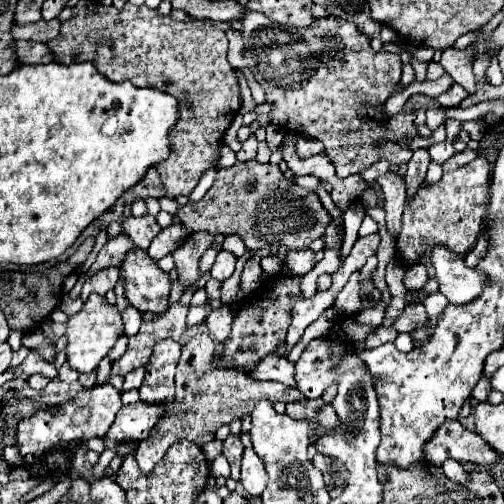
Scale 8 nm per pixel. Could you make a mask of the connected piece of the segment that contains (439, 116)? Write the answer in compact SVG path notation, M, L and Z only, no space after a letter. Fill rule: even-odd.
M432 101L428 111L426 111L426 125L434 131L438 125L442 125L446 121L444 113L442 113L442 107L438 105L438 101Z

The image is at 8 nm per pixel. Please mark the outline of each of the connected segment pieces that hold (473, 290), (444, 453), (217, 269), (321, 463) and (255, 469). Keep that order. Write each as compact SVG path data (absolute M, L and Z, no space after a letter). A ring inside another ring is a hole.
M442 245L432 247L430 263L436 269L440 293L454 305L464 305L482 293L486 277L464 265L464 259Z
M446 421L424 445L424 459L442 465L446 459L470 461L476 465L492 465L500 459L478 433L468 431L460 421Z
M222 249L214 261L214 267L210 269L210 275L218 281L224 281L234 273L234 267L236 267L236 257L230 251Z
M320 453L312 459L312 463L316 469L322 471L330 497L338 497L346 487L346 465L340 463L338 459L332 459L332 457L326 457Z
M246 449L242 455L242 479L240 481L246 489L246 493L252 497L258 497L262 493L262 489L266 487L268 477L266 477L264 463L252 449Z

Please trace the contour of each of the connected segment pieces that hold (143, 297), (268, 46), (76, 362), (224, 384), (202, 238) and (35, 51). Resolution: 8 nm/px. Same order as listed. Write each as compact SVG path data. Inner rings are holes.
M132 249L122 267L126 279L126 299L138 311L164 315L168 311L170 297L170 275L158 267L154 259L146 255L146 251Z
M246 11L242 13L240 17L240 23L242 23L242 39L244 39L244 61L246 61L246 67L254 73L254 79L262 85L264 93L266 93L266 103L272 105L272 111L270 111L270 123L272 125L280 125L282 129L288 127L288 133L300 133L300 135L310 135L318 141L324 143L324 153L330 157L330 161L334 163L336 167L336 175L338 177L348 177L352 173L360 173L364 171L366 167L370 167L372 163L376 163L380 157L378 153L374 151L374 143L378 139L392 139L388 137L388 129L386 129L386 123L388 123L388 117L384 113L384 101L390 97L390 91L392 87L400 81L400 73L402 73L402 63L400 63L400 55L396 53L388 53L388 51L372 51L370 43L368 43L368 37L364 33L360 33L356 29L354 23L350 21L344 21L340 17L320 17L316 19L312 25L308 27L282 27L282 25L276 25L274 21L266 21L266 17L262 13L254 13L254 11Z
M92 293L88 297L88 301L84 303L84 307L72 315L68 319L68 329L66 329L66 357L68 357L68 365L72 369L76 369L78 373L90 373L96 369L96 365L100 363L102 357L106 357L106 353L112 349L112 345L116 343L116 337L124 331L122 325L122 315L120 311L110 305L108 301L104 301L104 297Z
M208 333L194 335L186 345L182 345L182 355L176 369L176 397L180 397L178 411L172 417L160 421L158 427L154 427L152 433L144 441L140 441L134 453L142 473L150 473L156 467L156 463L164 457L166 449L180 439L178 435L202 447L204 443L212 441L220 425L252 413L252 409L262 399L268 399L272 403L276 401L292 403L304 399L304 395L298 389L286 387L278 381L256 381L248 377L248 373L244 371L218 367L214 361L214 341Z
M192 233L186 237L186 241L172 253L178 277L184 287L192 287L200 279L198 271L198 261L202 253L212 245L212 235L210 233Z
M16 41L14 55L20 65L38 65L38 63L50 63L54 57L48 51L44 43L36 41Z

